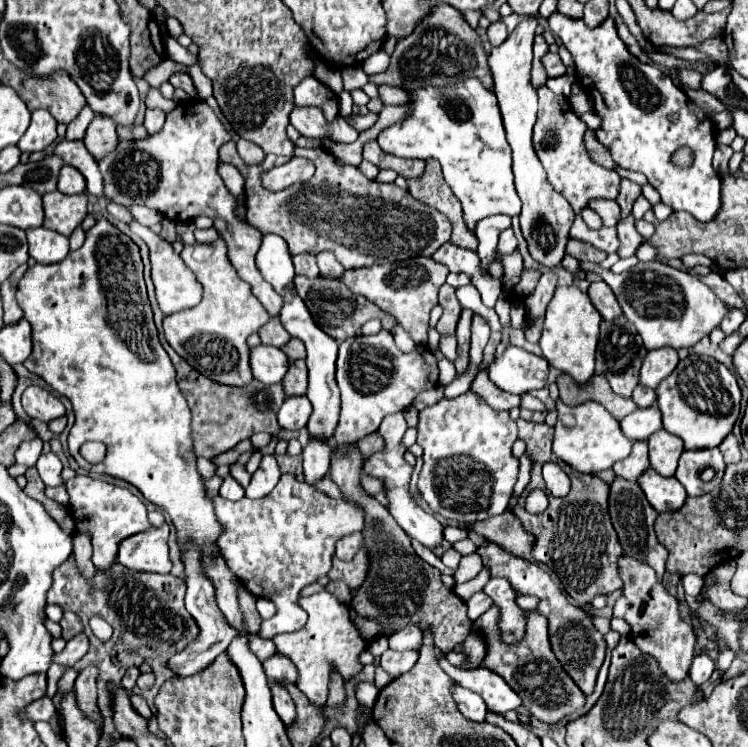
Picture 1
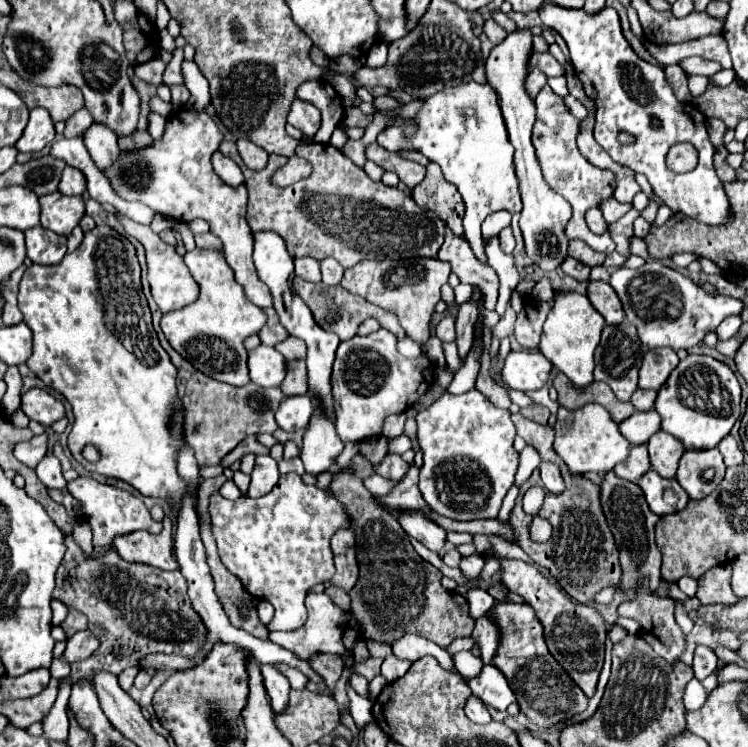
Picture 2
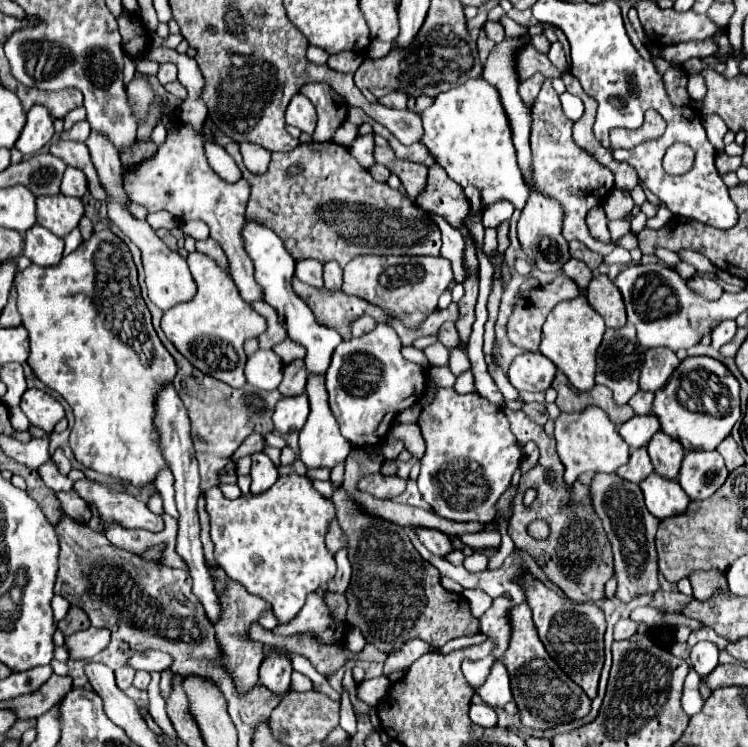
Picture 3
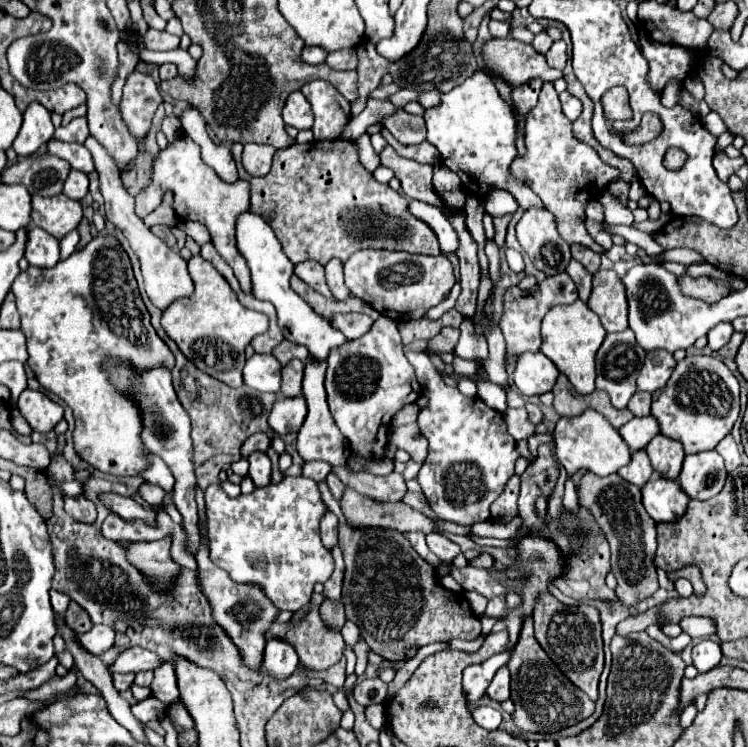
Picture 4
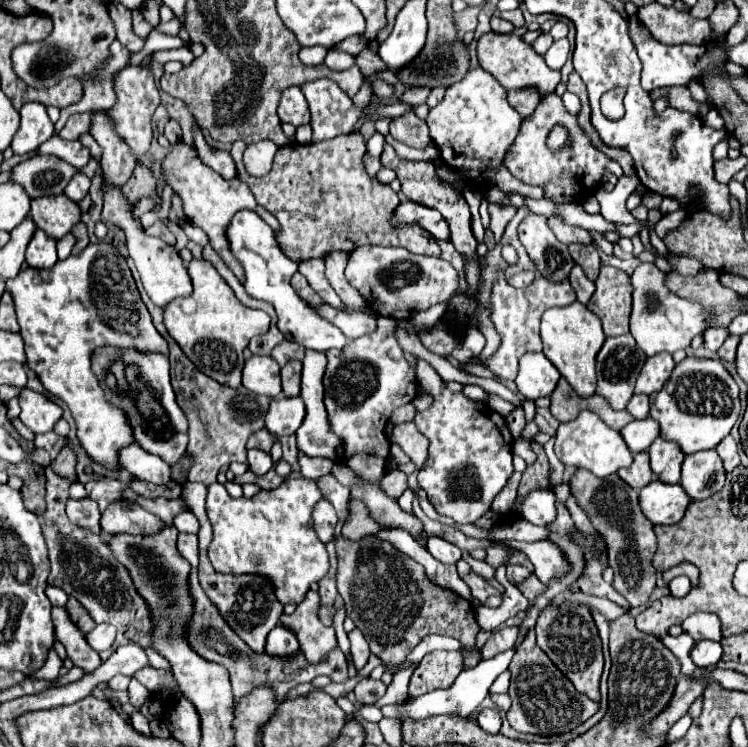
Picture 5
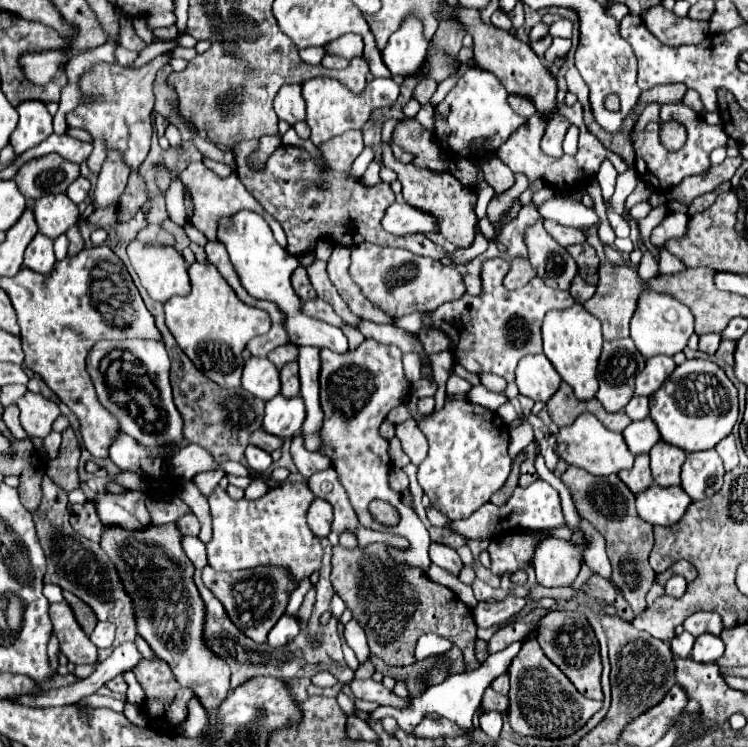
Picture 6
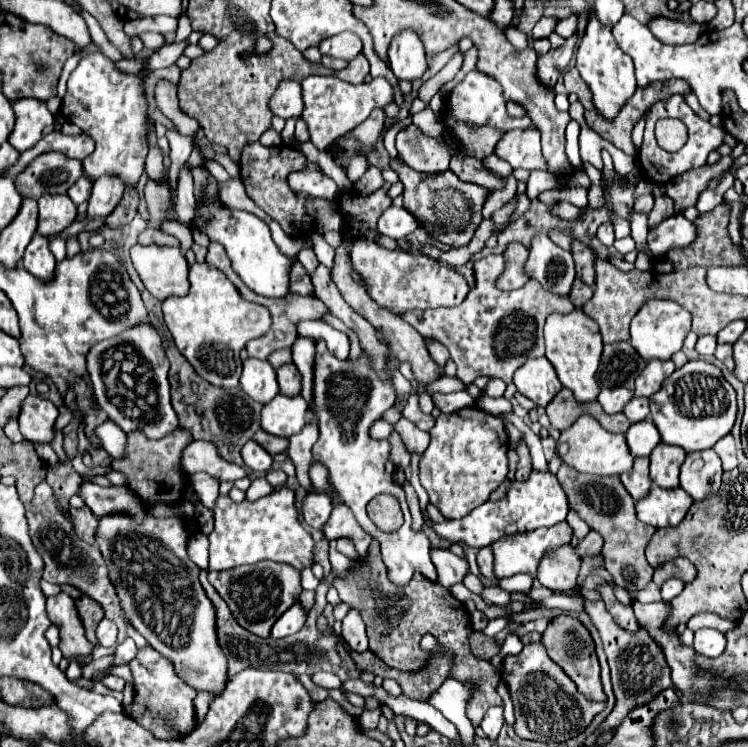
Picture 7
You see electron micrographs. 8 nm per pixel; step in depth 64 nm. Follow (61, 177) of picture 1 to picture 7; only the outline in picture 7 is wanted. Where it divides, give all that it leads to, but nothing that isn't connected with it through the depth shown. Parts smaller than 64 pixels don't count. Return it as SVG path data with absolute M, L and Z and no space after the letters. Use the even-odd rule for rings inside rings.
M78 178L78 182L68 190L68 196L72 198L74 204L80 204L80 202L86 202L90 198L90 188L92 188L92 182L88 178Z

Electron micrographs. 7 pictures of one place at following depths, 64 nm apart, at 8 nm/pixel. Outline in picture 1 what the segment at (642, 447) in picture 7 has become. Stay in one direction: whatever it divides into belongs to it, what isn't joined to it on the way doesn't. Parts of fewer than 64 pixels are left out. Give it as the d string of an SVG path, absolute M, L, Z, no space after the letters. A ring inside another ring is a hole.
M656 406L650 408L636 408L632 414L628 414L622 422L622 432L632 440L648 440L650 434L654 434L658 428L662 428L660 410Z

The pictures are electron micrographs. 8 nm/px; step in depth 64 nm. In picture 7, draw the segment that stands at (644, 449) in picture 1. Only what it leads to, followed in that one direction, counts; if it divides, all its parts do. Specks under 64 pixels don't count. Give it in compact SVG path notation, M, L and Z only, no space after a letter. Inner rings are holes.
M636 458L634 468L630 472L624 472L620 480L634 500L644 498L646 492L650 492L652 488L652 480L648 476L648 458Z

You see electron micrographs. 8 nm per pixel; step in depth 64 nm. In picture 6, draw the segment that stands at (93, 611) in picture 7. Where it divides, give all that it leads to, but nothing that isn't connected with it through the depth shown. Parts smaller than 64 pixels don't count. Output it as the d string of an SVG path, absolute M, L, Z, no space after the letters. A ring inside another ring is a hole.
M64 592L64 598L66 598L66 602L70 604L70 608L72 608L72 612L74 612L74 618L78 620L78 624L82 626L82 630L90 636L90 632L94 630L94 626L96 626L96 616L94 616L94 612L90 612L88 608L86 608L86 604L82 604L74 594L70 594L70 592Z

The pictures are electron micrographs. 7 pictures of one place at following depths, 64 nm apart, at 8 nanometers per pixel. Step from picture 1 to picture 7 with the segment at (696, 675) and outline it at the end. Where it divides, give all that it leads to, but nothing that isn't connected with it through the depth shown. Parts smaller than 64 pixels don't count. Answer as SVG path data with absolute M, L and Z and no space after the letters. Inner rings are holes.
M702 628L696 632L696 638L694 638L696 654L706 658L718 658L724 652L724 646L726 646L726 638L722 632L710 630L710 628Z

